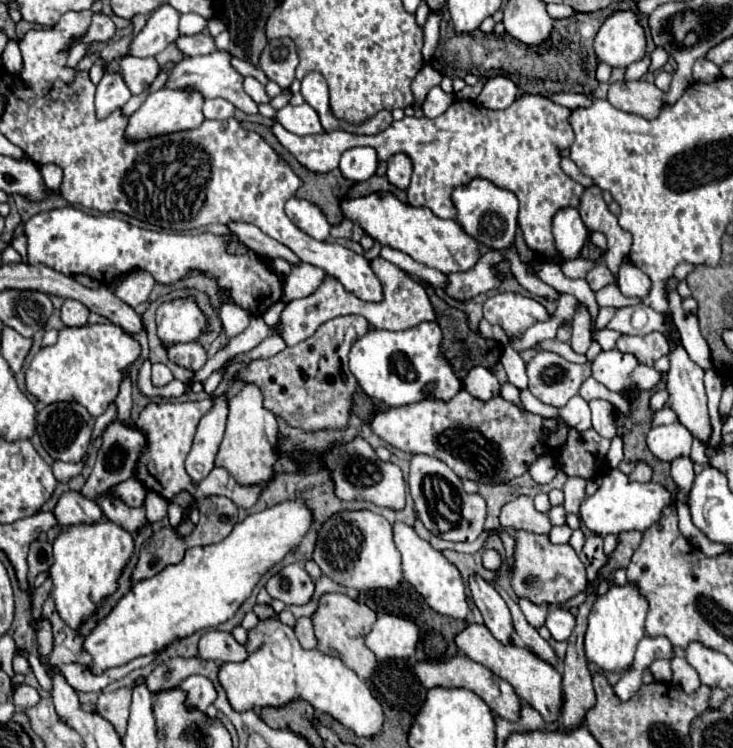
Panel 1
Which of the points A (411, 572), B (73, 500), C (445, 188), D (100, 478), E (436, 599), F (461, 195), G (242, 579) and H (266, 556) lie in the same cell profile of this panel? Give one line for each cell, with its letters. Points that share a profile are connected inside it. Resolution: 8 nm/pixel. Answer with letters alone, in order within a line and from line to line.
A E
B
C
D
F
G H

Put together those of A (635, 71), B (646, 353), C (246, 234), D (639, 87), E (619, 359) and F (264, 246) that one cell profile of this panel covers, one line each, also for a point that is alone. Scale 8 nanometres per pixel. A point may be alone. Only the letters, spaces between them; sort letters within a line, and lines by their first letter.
A
B
C F
D
E

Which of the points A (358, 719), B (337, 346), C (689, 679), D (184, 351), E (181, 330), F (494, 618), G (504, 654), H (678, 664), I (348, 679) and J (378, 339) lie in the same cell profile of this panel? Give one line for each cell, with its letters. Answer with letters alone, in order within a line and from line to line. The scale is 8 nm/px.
A I
B
C H
D
E
F
G
J

